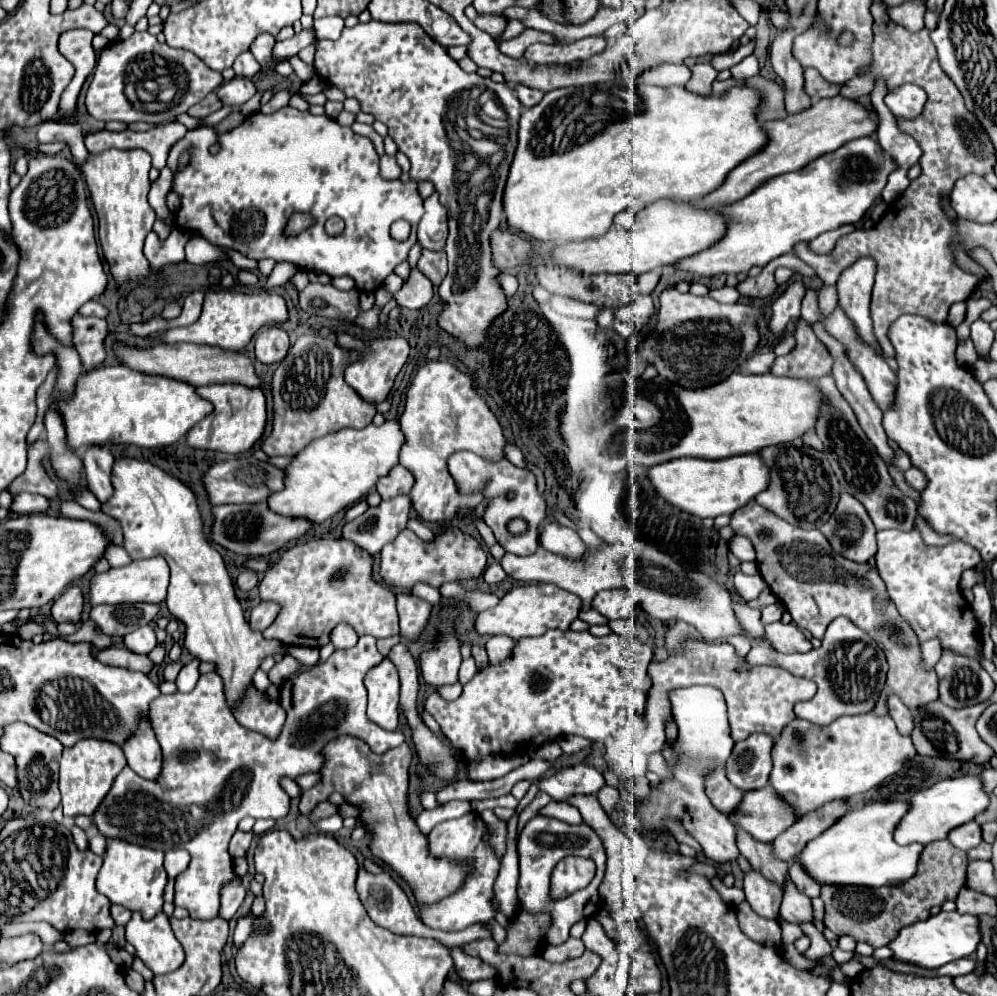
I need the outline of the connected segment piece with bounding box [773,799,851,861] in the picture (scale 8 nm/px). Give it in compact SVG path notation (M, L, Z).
M831 801L815 811L805 813L795 825L791 825L781 837L773 841L773 851L783 861L793 861L795 855L805 849L809 841L819 837L825 829L829 829L839 817L843 817L849 811L849 801Z

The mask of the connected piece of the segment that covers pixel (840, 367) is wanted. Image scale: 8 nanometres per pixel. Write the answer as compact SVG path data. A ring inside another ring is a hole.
M815 325L813 329L815 329L817 337L819 337L819 339L821 339L821 341L827 345L829 353L831 353L831 355L833 355L833 359L835 359L835 365L833 365L833 379L835 379L835 385L837 385L837 389L841 391L841 395L845 397L845 401L847 401L847 403L851 405L851 409L855 411L855 415L857 415L857 419L859 419L859 425L861 425L861 429L865 431L865 435L869 437L869 441L875 445L877 453L879 453L881 457L885 457L885 459L891 459L891 457L893 457L893 449L887 445L887 435L885 435L885 431L883 431L883 425L881 425L883 411L877 407L877 403L873 401L873 397L869 395L869 391L867 391L867 385L865 385L865 381L863 381L861 373L857 373L857 369L855 369L855 367L851 365L851 361L845 357L845 349L843 349L843 345L841 345L839 341L835 341L833 337L829 337L821 325Z

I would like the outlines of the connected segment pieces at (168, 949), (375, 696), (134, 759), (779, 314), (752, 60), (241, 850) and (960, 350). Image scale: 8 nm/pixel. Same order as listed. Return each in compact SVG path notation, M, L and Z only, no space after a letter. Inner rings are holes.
M163 911L153 919L143 919L141 913L133 913L125 927L125 937L155 975L171 973L185 961L183 947L177 941L169 917Z
M389 657L369 669L365 675L365 687L369 693L369 719L387 731L395 731L399 727L399 675Z
M141 721L139 731L123 745L123 753L127 757L127 765L137 775L149 781L157 781L157 777L161 775L163 753L155 739L155 733L145 721Z
M793 281L783 295L777 297L773 303L773 315L771 315L771 331L781 337L787 323L791 319L797 319L801 315L801 299L805 295L805 283Z
M749 55L745 57L737 67L731 67L731 77L741 81L741 79L749 79L749 77L757 77L759 75L759 63L757 63L757 57L755 55Z
M237 831L229 843L229 853L231 857L245 857L249 845L251 845L251 837L253 833L243 833L243 831Z
M965 339L965 341L959 341L959 343L957 343L957 363L959 363L959 365L971 367L977 359L979 359L979 355L977 355L975 345L973 345L971 339Z

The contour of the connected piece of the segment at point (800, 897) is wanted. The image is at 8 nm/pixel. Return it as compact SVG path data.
M785 879L785 897L781 903L781 917L789 923L801 923L813 919L813 909L809 897L805 897L797 887L791 883L791 879Z

